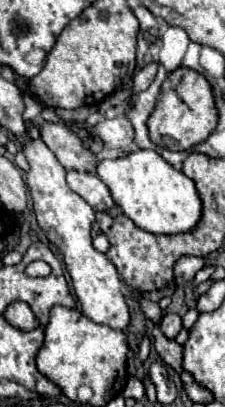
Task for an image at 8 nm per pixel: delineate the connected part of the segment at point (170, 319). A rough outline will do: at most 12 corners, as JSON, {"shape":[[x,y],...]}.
{"shape":[[166,312],[162,316],[162,332],[174,340],[182,328],[178,314]]}

